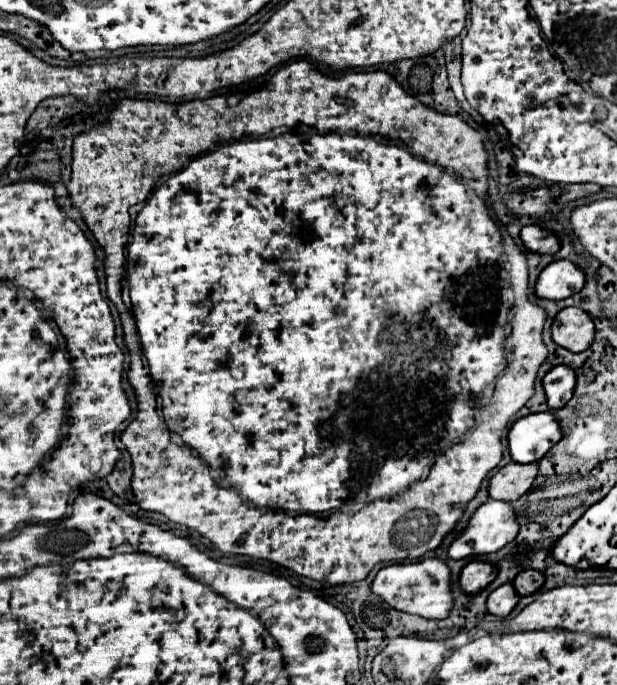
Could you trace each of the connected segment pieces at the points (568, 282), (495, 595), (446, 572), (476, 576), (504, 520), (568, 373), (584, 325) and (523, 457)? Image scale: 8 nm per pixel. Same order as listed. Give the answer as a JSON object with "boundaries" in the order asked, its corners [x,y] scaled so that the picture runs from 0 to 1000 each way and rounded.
{"boundaries":[[[[903,378],[890,384],[867,416],[867,425],[880,436],[909,439],[925,434],[929,428],[942,425],[948,416],[948,399],[922,378]]],[[[822,851],[822,854],[806,857],[806,860],[793,869],[793,874],[789,874],[789,889],[793,889],[796,898],[822,901],[822,898],[835,889],[838,877],[841,877],[841,869],[838,869],[835,857],[831,857],[828,851]]],[[[686,816],[679,822],[637,822],[621,828],[605,854],[605,866],[621,872],[634,886],[656,892],[656,895],[673,895],[689,904],[721,904],[734,886],[734,866],[731,866],[731,831],[728,825],[712,816]]],[[[760,819],[747,834],[747,857],[754,866],[776,866],[786,860],[799,842],[806,842],[806,828],[789,819]]],[[[793,728],[760,761],[760,769],[728,799],[731,816],[809,804],[838,784],[838,749],[828,734]]],[[[919,533],[896,536],[880,553],[880,565],[887,574],[890,594],[909,597],[929,580],[932,559],[935,559],[935,550],[932,550],[929,539],[922,539]]],[[[919,448],[903,457],[896,477],[896,498],[929,515],[955,509],[964,492],[964,472],[955,457],[938,448]]],[[[893,600],[861,603],[835,615],[835,620],[825,629],[828,667],[838,676],[874,673],[906,641],[906,615],[903,609],[896,609]]]]}

